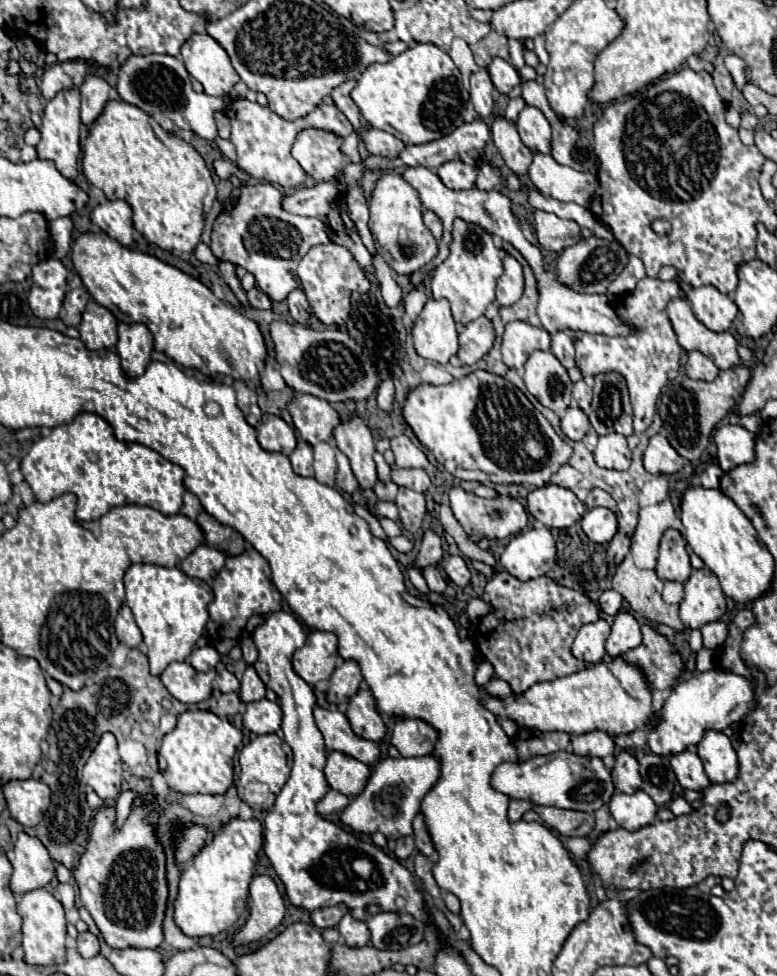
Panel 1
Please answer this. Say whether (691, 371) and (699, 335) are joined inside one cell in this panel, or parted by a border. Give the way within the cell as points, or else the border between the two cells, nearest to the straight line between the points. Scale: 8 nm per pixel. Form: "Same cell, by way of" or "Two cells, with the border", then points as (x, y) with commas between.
Two cells, with the border (688, 352), (700, 351), (721, 370)

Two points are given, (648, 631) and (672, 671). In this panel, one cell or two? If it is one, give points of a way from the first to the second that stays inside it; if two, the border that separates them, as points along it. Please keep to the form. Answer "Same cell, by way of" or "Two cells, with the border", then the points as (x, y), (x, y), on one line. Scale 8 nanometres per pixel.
Same cell, by way of (660, 652)

